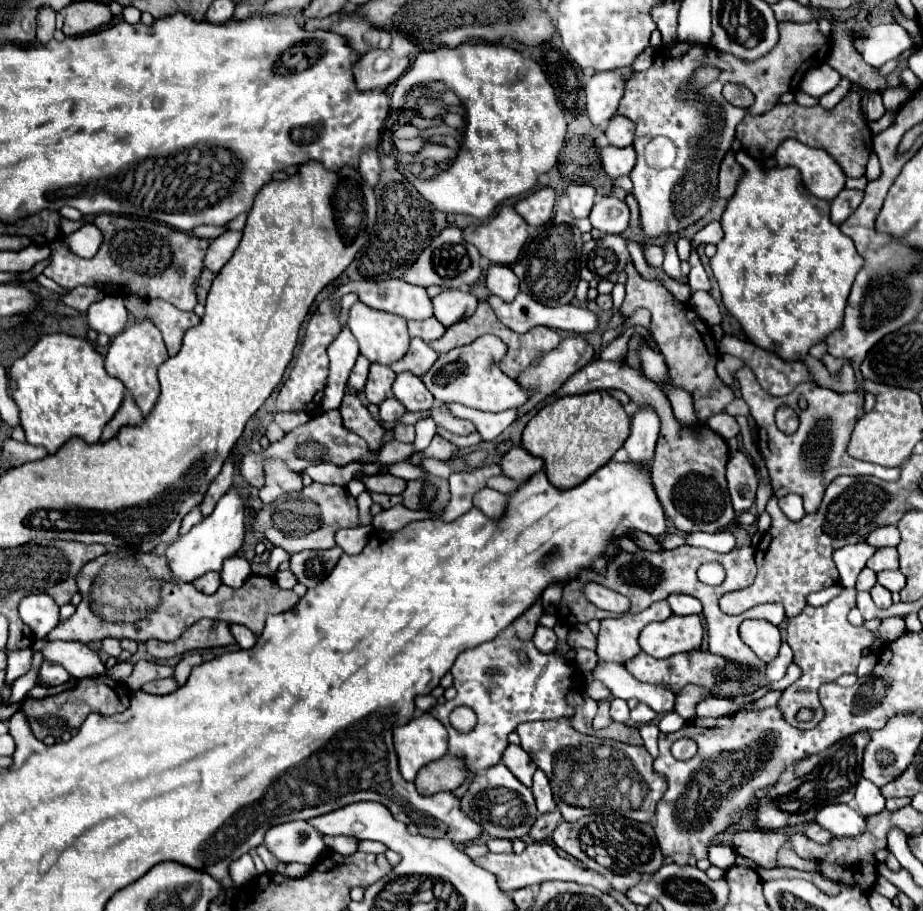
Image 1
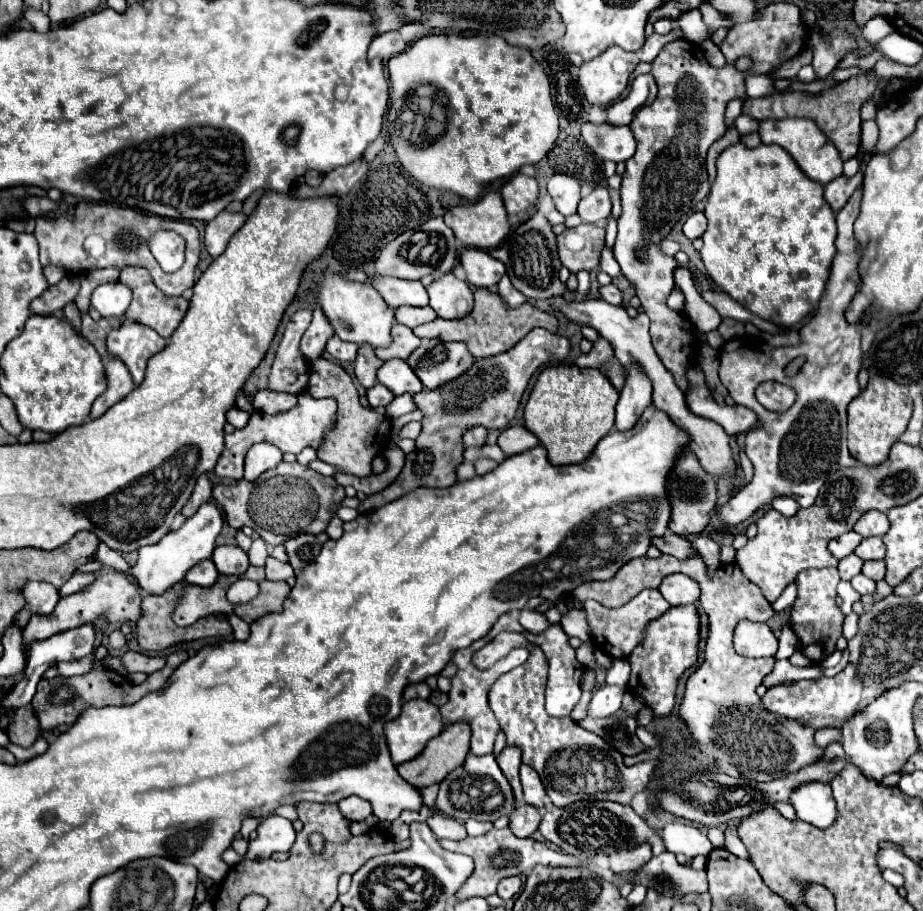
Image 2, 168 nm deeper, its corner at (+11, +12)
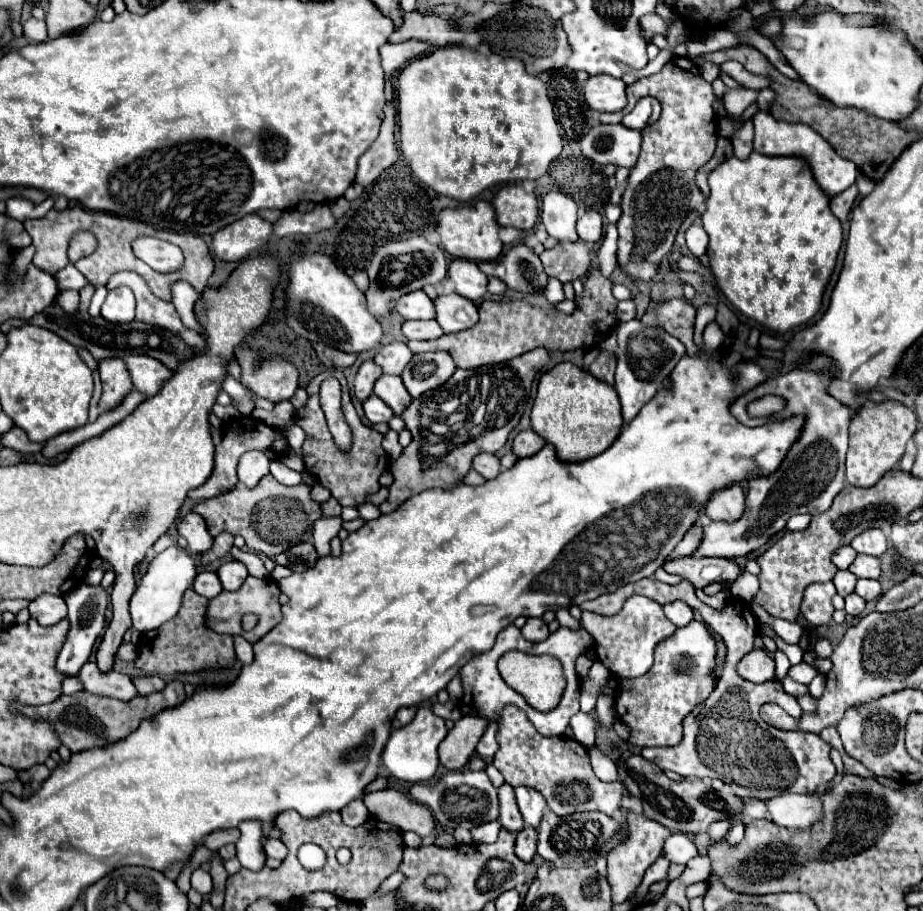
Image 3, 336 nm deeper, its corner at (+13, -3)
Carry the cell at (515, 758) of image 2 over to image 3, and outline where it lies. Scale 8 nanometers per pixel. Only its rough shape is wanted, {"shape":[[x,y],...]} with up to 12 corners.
{"shape":[[499,787],[499,823],[511,833],[525,827],[513,787]]}

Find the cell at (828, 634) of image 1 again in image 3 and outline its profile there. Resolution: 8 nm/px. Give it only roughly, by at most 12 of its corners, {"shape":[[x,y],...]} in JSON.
{"shape":[[835,585],[805,589],[801,613],[811,625],[831,621]]}

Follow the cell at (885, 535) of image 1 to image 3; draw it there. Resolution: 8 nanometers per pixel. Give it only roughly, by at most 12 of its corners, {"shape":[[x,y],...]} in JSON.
{"shape":[[867,529],[851,541],[857,553],[879,557],[887,551],[881,529]]}

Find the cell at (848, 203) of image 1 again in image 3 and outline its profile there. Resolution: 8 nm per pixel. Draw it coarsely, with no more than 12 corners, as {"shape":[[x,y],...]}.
{"shape":[[857,187],[831,197],[831,211],[839,221],[847,219]]}

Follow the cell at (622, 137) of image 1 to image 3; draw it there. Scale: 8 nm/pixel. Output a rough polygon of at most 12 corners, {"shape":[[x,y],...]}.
{"shape":[[643,97],[623,117],[629,129],[643,129],[660,118],[661,104]]}

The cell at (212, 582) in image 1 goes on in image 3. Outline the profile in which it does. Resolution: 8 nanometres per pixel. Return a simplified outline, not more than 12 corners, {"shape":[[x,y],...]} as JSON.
{"shape":[[203,571],[193,589],[213,599],[223,591],[217,573]]}

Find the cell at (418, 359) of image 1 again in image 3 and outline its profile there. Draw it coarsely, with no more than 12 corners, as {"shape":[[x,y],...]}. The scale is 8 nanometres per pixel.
{"shape":[[405,343],[379,349],[375,363],[385,375],[401,375],[411,357]]}

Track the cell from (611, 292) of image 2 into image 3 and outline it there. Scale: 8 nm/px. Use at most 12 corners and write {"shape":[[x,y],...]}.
{"shape":[[633,301],[617,305],[619,323],[635,319],[637,307]]}

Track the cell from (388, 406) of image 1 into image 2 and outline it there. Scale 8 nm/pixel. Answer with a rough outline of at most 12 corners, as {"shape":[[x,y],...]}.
{"shape":[[383,384],[367,390],[371,408],[387,406],[393,392]]}

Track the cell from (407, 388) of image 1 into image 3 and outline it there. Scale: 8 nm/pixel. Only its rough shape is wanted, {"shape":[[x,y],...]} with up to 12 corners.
{"shape":[[381,375],[373,393],[383,399],[395,415],[409,403],[401,377]]}

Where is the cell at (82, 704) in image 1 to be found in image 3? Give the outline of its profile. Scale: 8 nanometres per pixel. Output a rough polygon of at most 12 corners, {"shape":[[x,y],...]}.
{"shape":[[171,681],[149,697],[119,701],[79,691],[25,707],[47,719],[73,753],[107,747],[143,719],[185,701]]}

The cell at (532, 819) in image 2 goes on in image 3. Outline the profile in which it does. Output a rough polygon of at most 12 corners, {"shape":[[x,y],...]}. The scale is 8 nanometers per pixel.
{"shape":[[537,831],[517,833],[515,855],[531,863],[537,853]]}

